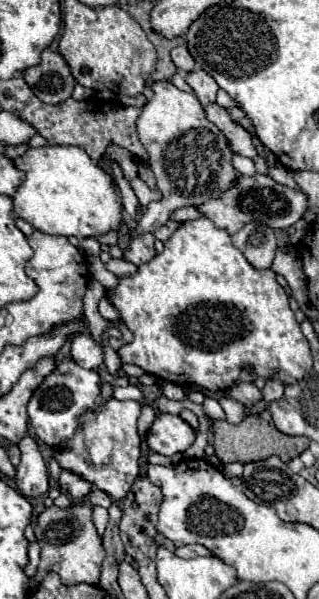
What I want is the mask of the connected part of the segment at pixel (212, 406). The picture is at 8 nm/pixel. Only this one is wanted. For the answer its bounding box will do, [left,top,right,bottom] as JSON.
[203,397,225,419]

